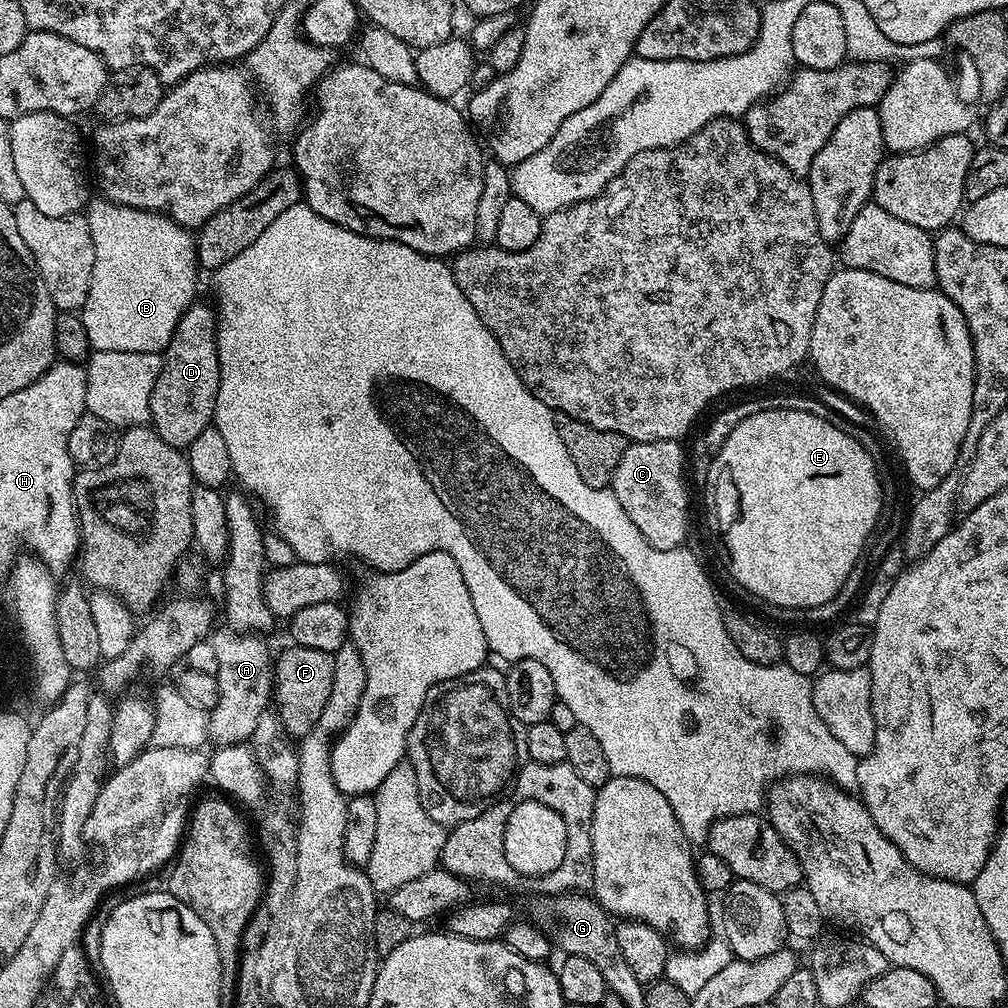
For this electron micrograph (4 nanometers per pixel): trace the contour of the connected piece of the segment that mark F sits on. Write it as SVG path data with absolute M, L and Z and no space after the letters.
M289 647L274 660L274 704L289 737L303 738L318 718L322 718L326 698L330 698L330 686L334 686L334 655L322 650Z

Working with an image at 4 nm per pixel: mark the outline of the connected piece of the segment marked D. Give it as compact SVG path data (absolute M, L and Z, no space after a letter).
M194 302L182 314L178 326L174 326L174 334L162 355L162 370L158 374L158 382L154 382L154 394L150 394L150 424L156 433L172 448L187 450L190 442L202 434L215 421L216 403L218 402L218 386L220 385L220 363L218 362L218 346L216 345L216 310L211 303Z

